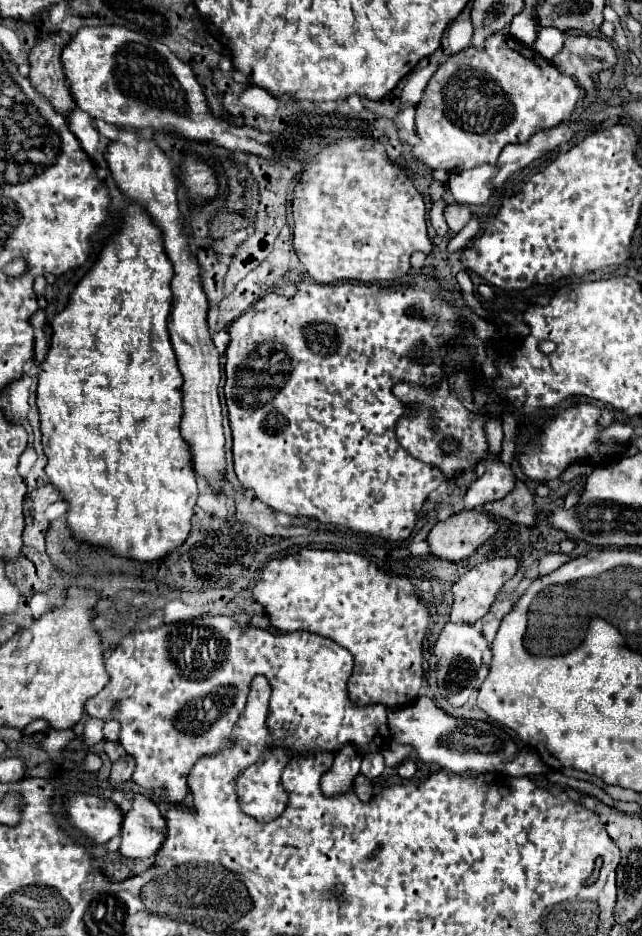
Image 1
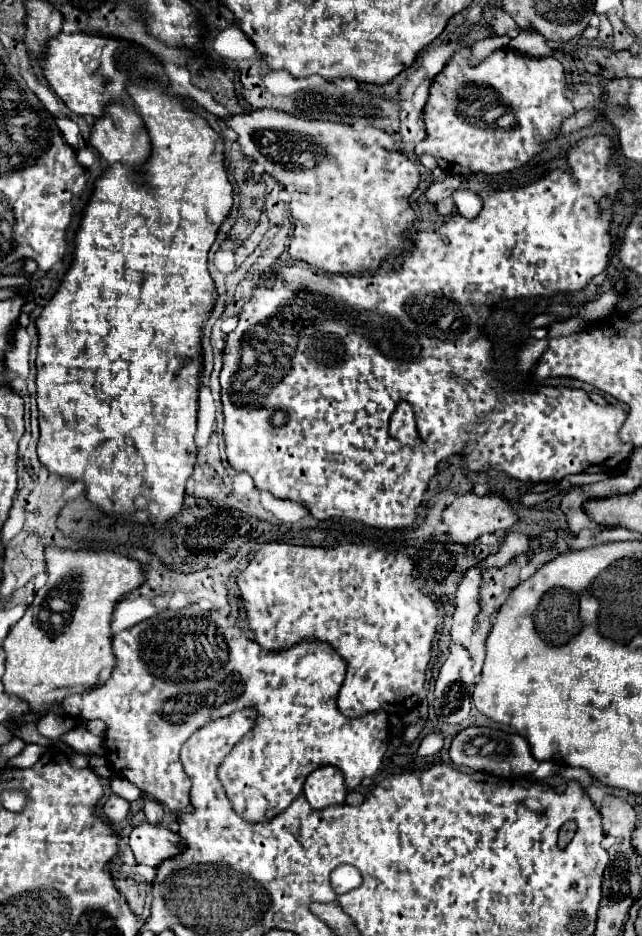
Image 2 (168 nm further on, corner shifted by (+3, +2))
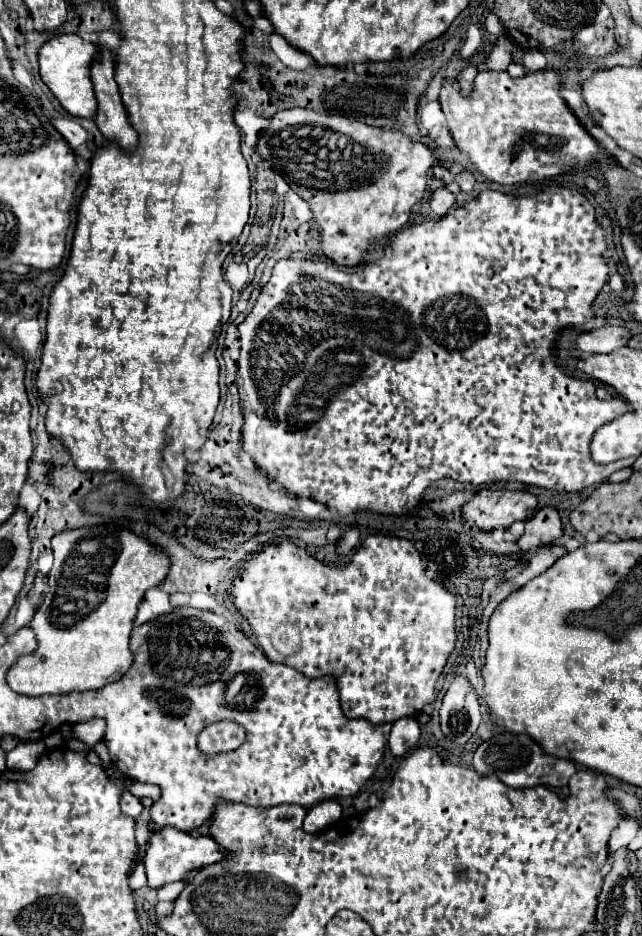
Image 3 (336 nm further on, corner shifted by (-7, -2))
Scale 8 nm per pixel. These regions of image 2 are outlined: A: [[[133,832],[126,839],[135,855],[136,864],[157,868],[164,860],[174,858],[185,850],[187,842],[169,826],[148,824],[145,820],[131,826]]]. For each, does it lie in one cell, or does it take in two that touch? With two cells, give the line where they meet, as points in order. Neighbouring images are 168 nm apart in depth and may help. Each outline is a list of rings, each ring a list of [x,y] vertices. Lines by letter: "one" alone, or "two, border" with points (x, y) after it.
A: one

